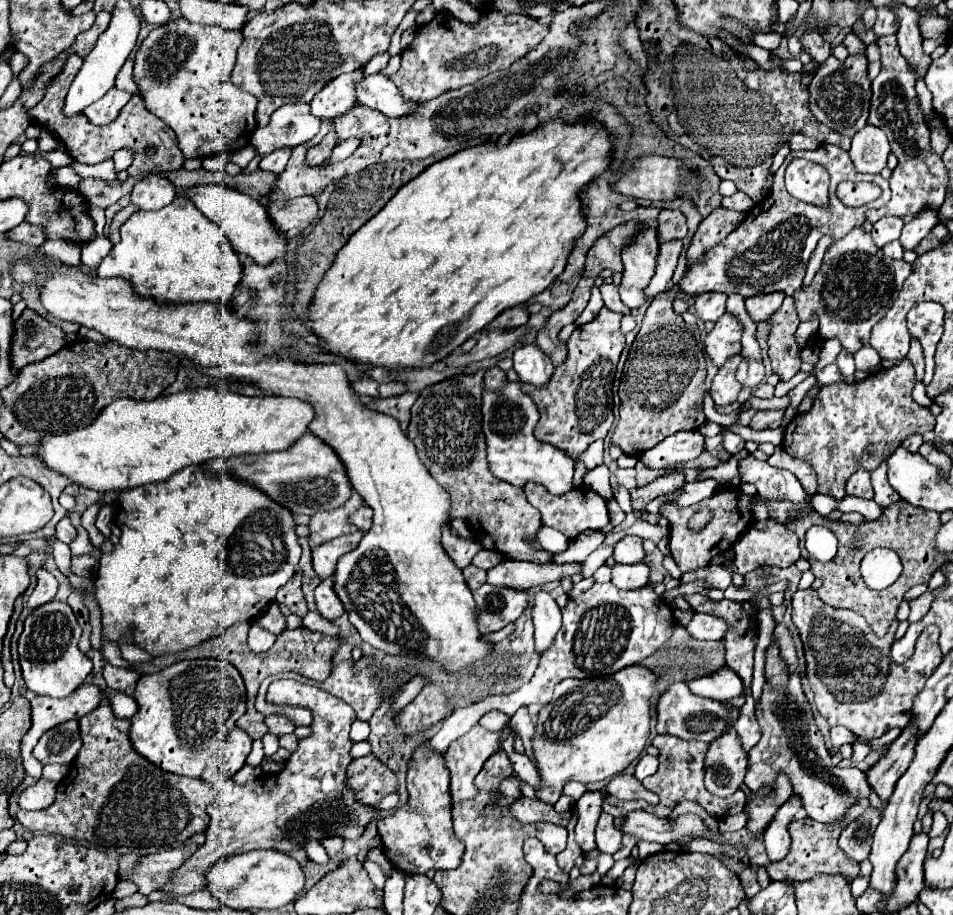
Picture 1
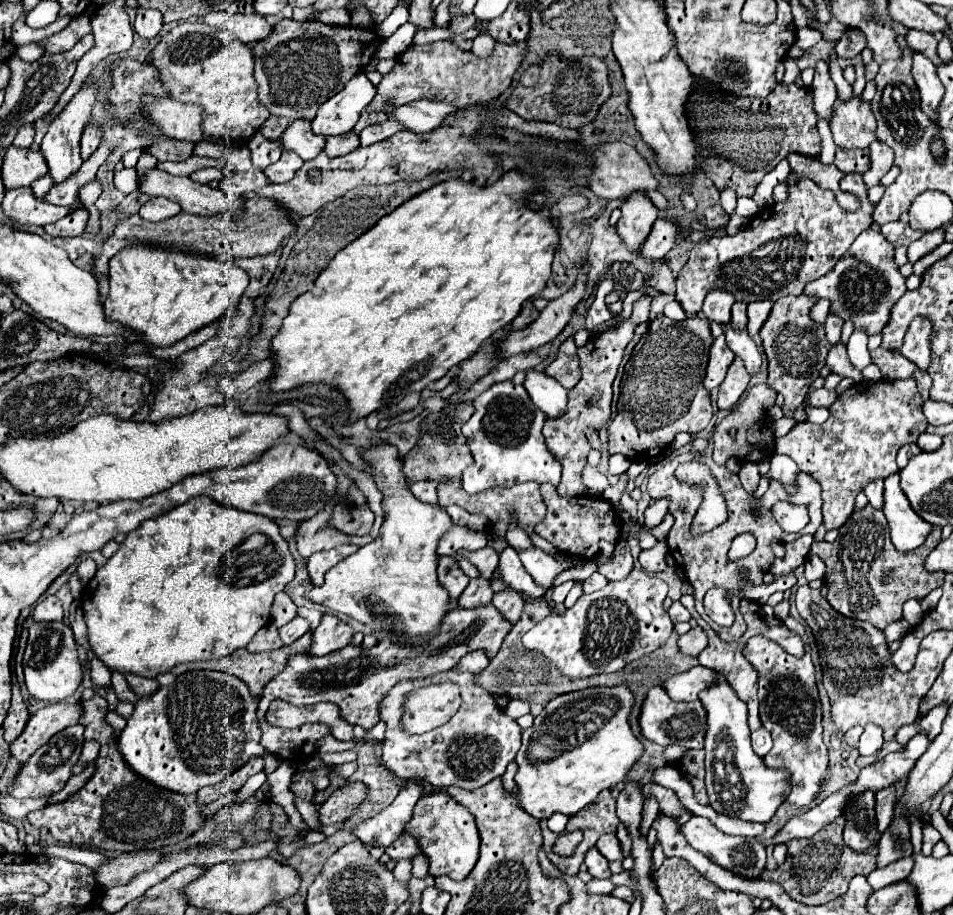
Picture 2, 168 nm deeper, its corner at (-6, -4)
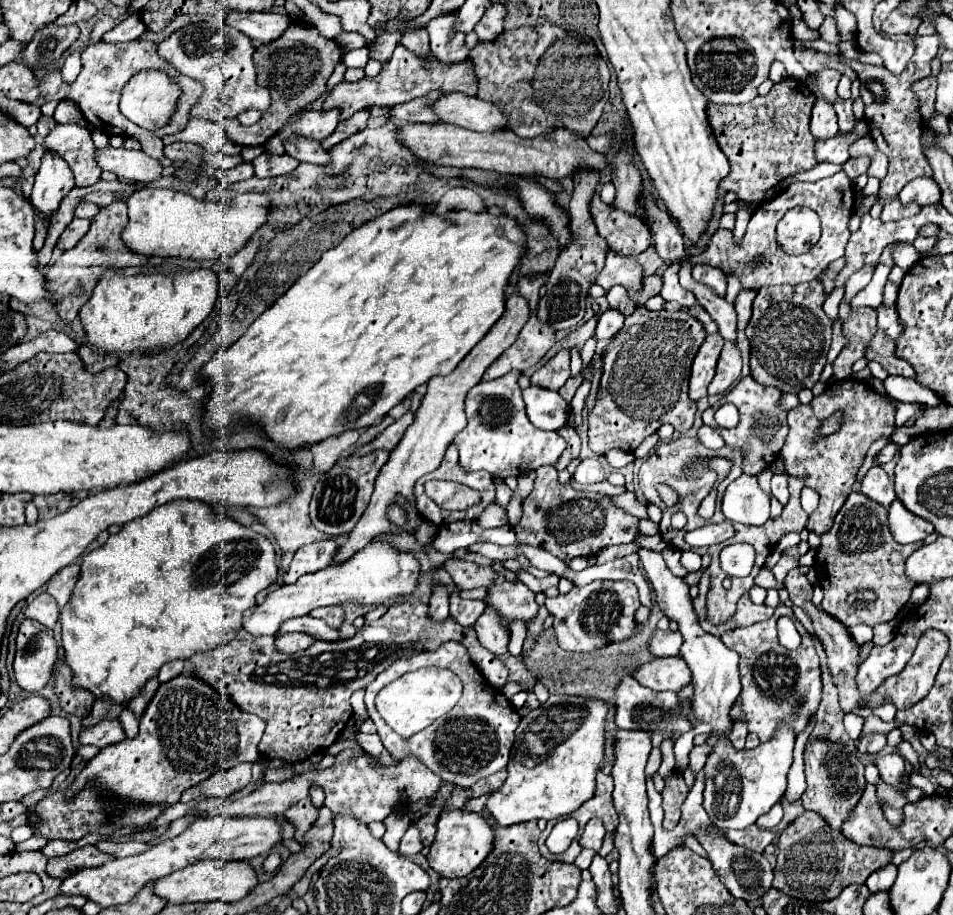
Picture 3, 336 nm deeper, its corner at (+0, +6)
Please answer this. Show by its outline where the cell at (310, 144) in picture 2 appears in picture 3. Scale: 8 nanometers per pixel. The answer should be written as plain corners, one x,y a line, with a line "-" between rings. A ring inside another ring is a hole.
292,138
292,142
284,142
284,148
290,156
294,156
300,162
312,162
312,164
330,162
328,152
314,138

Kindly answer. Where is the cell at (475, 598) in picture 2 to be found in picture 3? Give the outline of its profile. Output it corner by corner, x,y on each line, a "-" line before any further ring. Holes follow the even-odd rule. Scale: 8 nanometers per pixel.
456,586
450,596
450,616
462,626
474,626
476,618
484,612
486,604
482,600
464,600
460,592
462,590

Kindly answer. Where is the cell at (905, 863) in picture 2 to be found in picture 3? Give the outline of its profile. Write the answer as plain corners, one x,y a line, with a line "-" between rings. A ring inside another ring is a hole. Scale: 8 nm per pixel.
886,864
880,870
876,870
874,874
868,876
866,886
870,888
870,892
878,892
878,890
890,890
890,886
894,884
898,874
898,868
894,864

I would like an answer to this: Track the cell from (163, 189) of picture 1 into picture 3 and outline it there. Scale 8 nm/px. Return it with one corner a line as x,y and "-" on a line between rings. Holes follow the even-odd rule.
144,188
128,196
130,222
122,232
124,244
140,254
180,256
180,258
228,258
266,222
268,198
264,194
242,194
232,202
204,202
184,192
164,188

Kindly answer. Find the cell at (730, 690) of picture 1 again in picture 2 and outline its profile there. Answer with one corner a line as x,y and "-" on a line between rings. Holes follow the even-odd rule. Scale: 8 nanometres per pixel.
698,664
688,672
682,672
678,676
670,676
668,680
664,680
662,688
676,702
690,702
690,700
698,700
700,690
708,688
714,680
716,680
716,672

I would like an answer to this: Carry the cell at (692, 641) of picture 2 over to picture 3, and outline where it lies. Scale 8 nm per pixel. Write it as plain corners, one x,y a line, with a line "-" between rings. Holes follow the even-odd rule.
656,630
650,640
650,652
660,658
662,656
678,656
682,642
684,642
684,638
680,638
680,630
676,630
676,632

